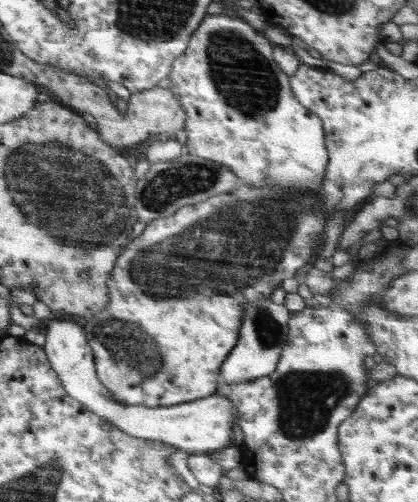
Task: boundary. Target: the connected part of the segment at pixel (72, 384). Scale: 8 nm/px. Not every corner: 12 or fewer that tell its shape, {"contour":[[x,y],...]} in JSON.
{"contour":[[50,318],[43,348],[66,391],[131,437],[191,453],[234,444],[222,393],[168,407],[119,404],[83,326]]}

